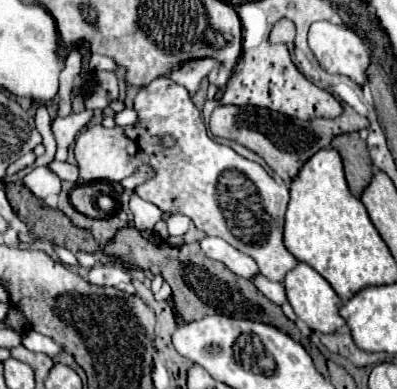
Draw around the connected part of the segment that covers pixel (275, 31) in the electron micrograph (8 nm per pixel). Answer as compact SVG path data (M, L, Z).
M279 20L273 28L271 28L271 34L269 34L271 42L293 42L295 38L295 26L293 22L289 20Z

